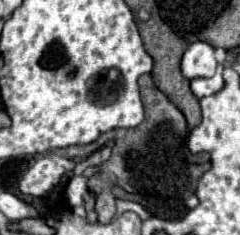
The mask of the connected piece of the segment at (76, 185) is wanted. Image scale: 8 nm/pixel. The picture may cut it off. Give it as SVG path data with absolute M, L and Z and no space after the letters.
M77 175L77 177L71 177L65 191L63 191L63 199L67 203L69 209L73 209L75 205L81 205L83 203L83 195L87 193L87 179L83 175Z

